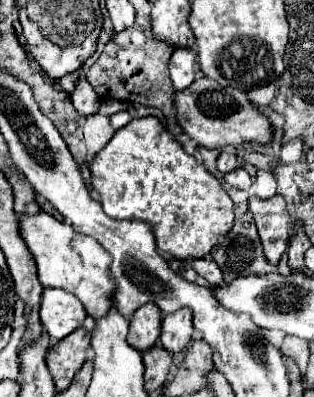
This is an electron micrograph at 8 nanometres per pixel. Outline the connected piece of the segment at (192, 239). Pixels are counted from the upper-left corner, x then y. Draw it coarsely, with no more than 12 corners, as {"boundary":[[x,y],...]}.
{"boundary":[[153,116],[91,162],[105,214],[203,258],[233,200]]}

